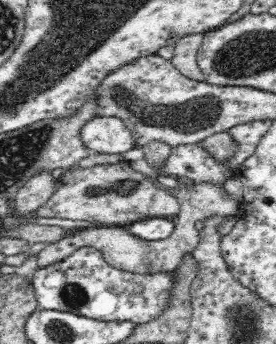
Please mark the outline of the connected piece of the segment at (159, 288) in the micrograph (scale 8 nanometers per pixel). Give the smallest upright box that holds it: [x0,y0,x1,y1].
[33,247,177,325]

